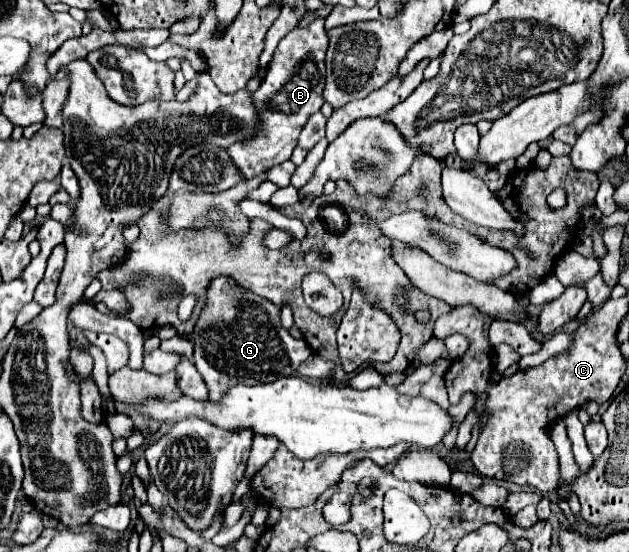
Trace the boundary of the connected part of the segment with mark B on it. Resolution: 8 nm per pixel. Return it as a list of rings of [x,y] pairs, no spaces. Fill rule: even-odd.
[[[317,17],[307,27],[295,27],[277,45],[269,73],[261,87],[253,93],[255,107],[261,117],[263,133],[259,137],[235,143],[227,149],[233,163],[245,175],[245,179],[257,177],[259,173],[287,161],[297,147],[297,139],[307,119],[321,109],[325,103],[325,49],[329,45],[327,33],[323,29],[323,17]]]

